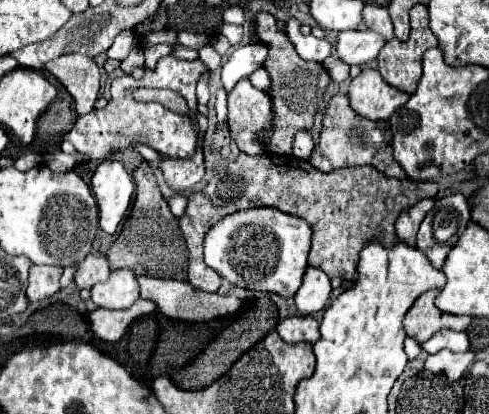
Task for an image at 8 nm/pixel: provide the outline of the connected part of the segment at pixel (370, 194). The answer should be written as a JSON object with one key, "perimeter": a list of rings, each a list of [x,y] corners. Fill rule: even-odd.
{"perimeter":[[[238,154],[234,162],[226,164],[224,172],[216,172],[214,178],[200,190],[188,196],[186,210],[180,218],[180,230],[188,246],[188,282],[196,290],[216,292],[222,278],[216,270],[204,264],[204,236],[214,226],[236,210],[248,210],[258,206],[274,206],[292,216],[304,218],[312,228],[312,250],[310,266],[326,272],[328,278],[342,278],[354,282],[358,278],[358,258],[362,246],[368,238],[380,238],[386,246],[396,242],[394,222],[406,206],[414,206],[424,198],[434,198],[438,194],[436,182],[414,182],[408,178],[386,178],[372,166],[348,166],[334,172],[320,172],[310,162],[294,156],[248,156]],[[382,232],[382,234],[380,234]]]}

